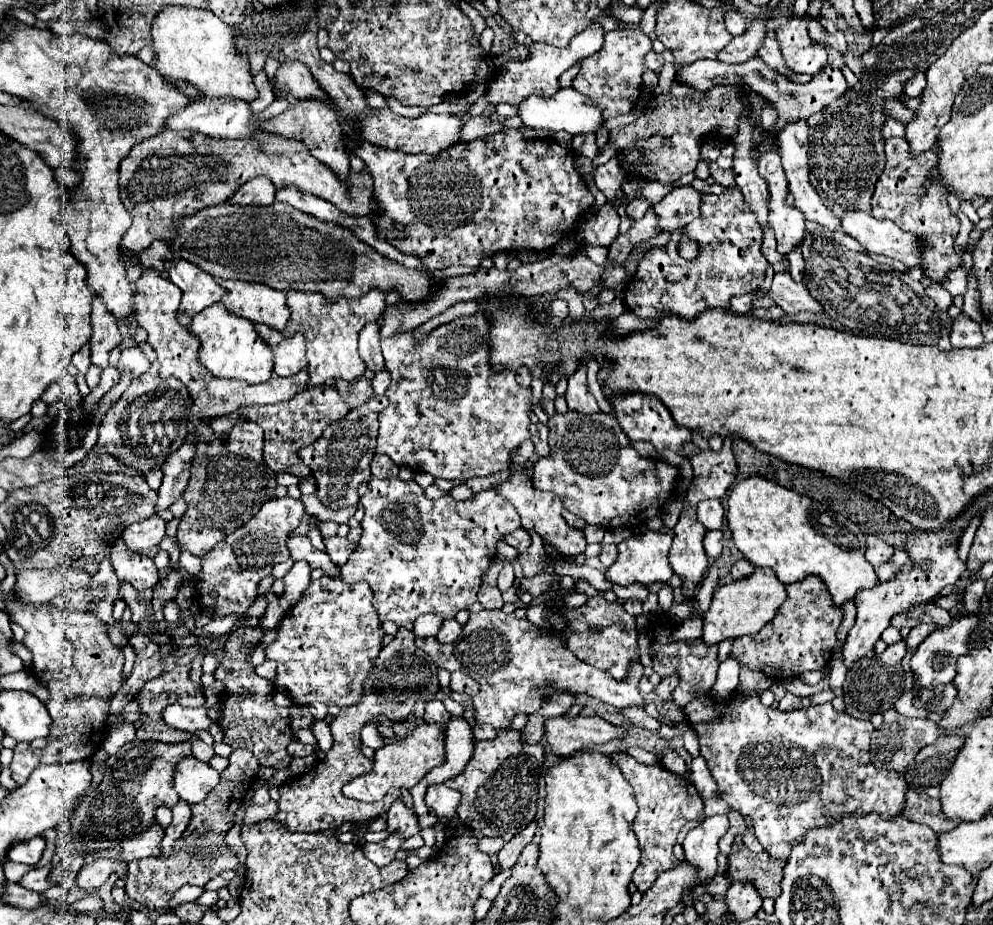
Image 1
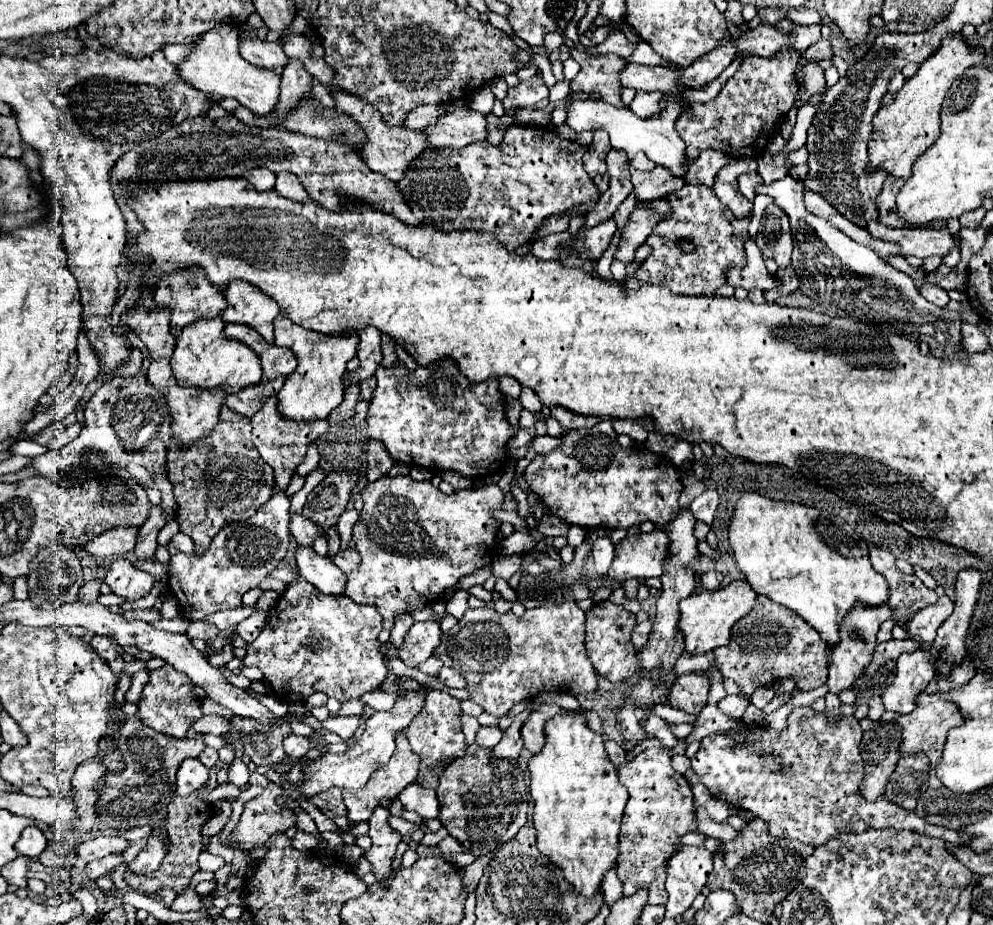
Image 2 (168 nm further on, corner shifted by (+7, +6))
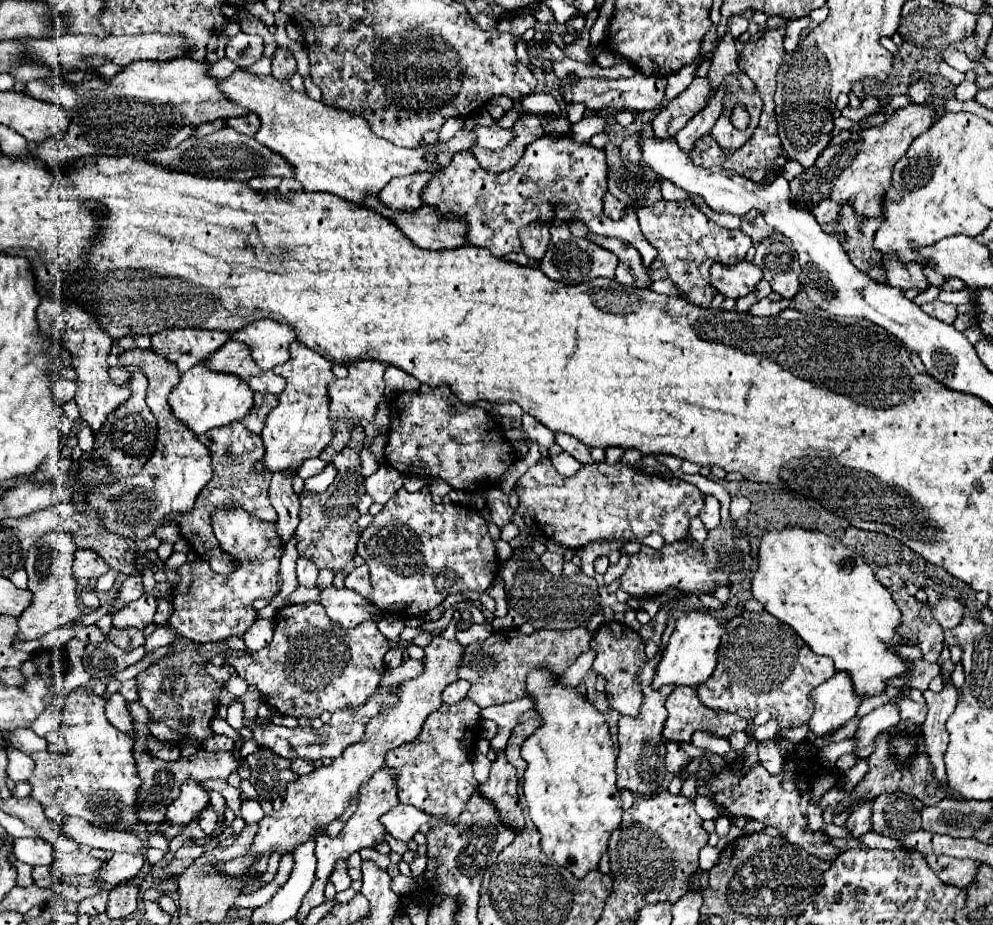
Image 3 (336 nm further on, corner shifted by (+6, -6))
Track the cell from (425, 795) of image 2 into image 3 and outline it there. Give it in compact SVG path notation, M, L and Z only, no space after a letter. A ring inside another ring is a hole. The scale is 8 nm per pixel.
M399 803L397 807L393 807L383 819L381 823L385 825L387 833L391 833L393 837L401 839L401 841L409 841L413 839L413 835L421 829L421 825L425 825L429 821L427 813L423 813L421 809L415 809L411 805L403 805Z

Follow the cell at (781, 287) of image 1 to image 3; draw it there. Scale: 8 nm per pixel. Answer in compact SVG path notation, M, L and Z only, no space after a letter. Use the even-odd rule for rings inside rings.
M743 259L737 265L725 269L721 265L713 265L711 269L711 285L725 297L743 297L757 289L757 283L761 281L763 273L759 267L755 267L751 261Z

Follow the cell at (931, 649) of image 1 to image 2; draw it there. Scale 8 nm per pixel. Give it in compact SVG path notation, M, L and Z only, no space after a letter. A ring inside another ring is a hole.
M926 649L904 653L898 659L894 681L884 689L882 703L886 711L906 715L914 709L914 701L924 693L928 681L934 677L934 657Z

